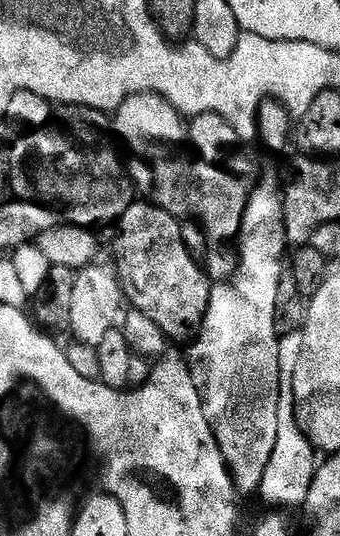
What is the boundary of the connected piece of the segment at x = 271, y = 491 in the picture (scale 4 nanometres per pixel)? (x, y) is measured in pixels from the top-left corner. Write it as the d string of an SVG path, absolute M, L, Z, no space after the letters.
M293 329L280 335L280 396L278 397L278 439L274 441L274 453L270 453L270 465L266 465L266 473L262 477L262 485L258 492L269 503L269 508L300 507L308 499L312 491L312 482L316 479L316 458L318 452L311 441L304 435L298 408L294 397L294 365L298 365L298 357L302 353L303 330Z

